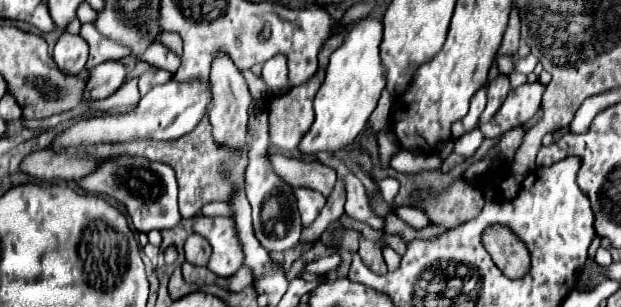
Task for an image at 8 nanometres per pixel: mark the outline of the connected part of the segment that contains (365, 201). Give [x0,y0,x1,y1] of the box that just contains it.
[317,153,383,229]

